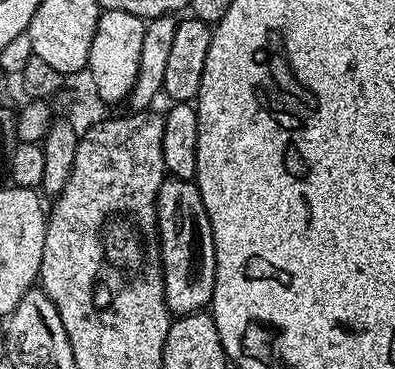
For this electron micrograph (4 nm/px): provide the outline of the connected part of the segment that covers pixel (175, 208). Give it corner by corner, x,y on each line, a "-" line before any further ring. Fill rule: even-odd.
164,178
155,202
155,212
163,256
167,307
175,317
202,311
210,304
215,288
215,242
199,187
189,179

